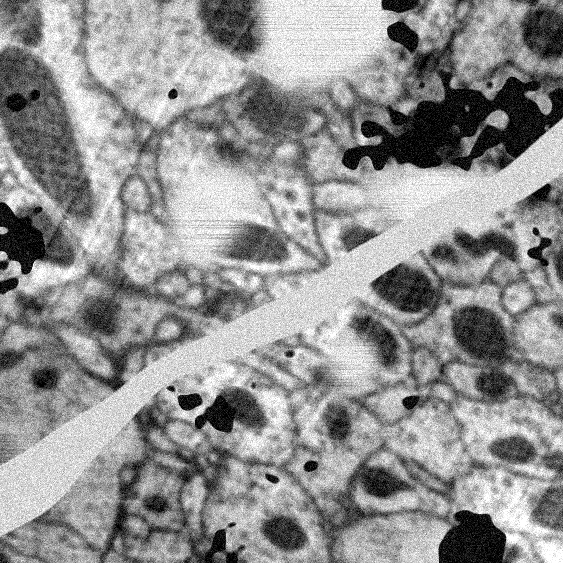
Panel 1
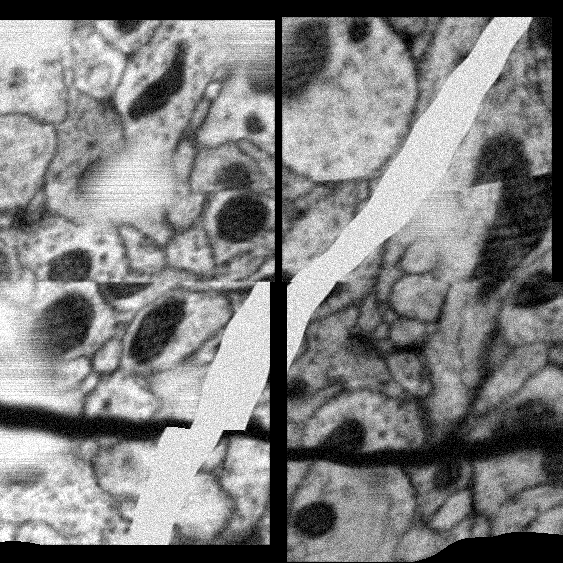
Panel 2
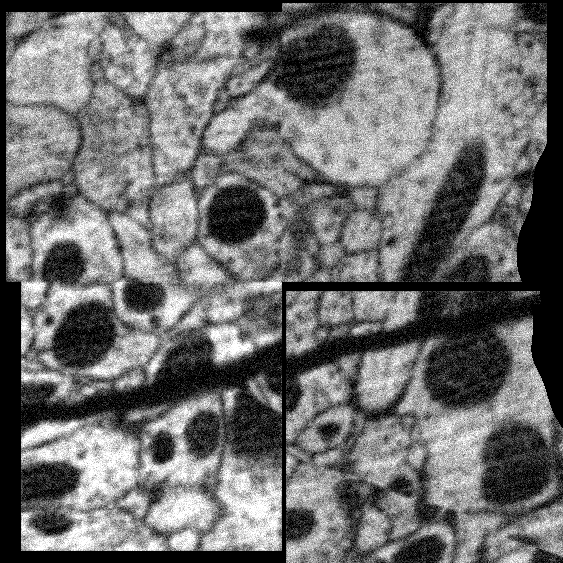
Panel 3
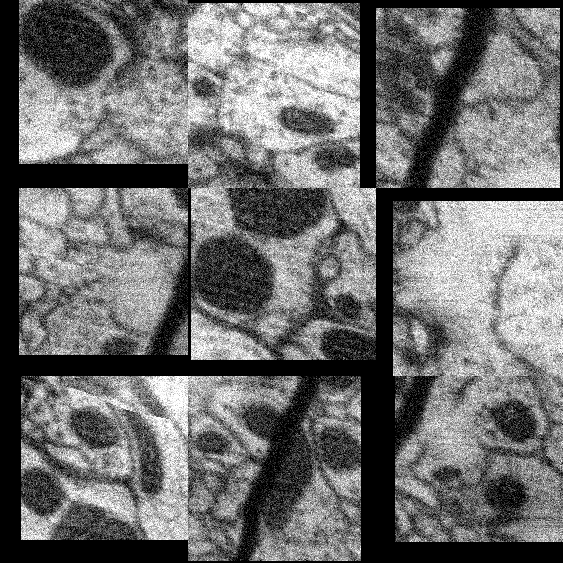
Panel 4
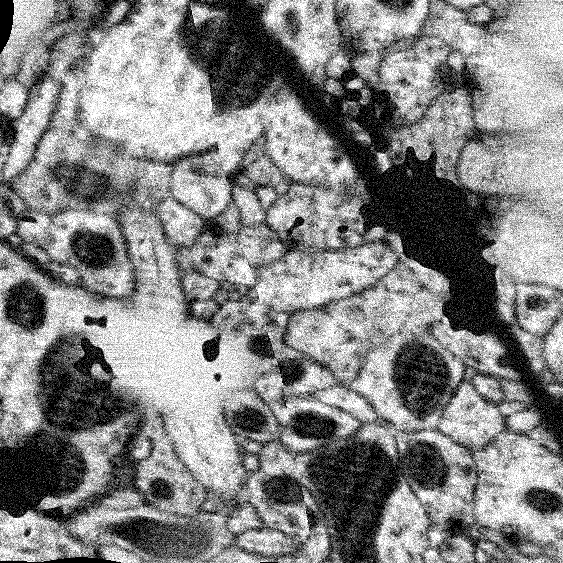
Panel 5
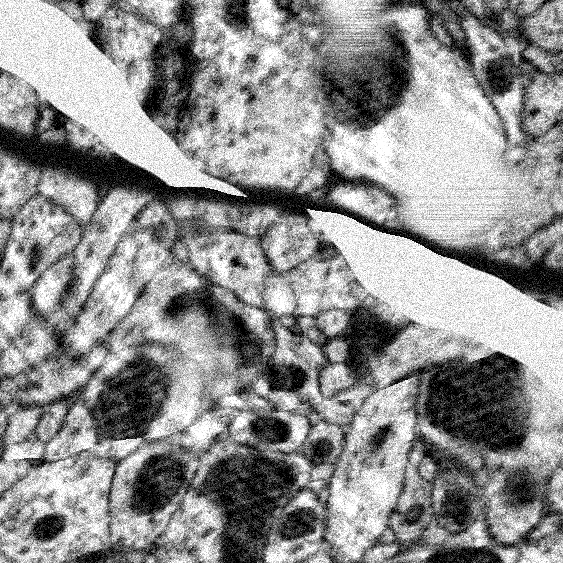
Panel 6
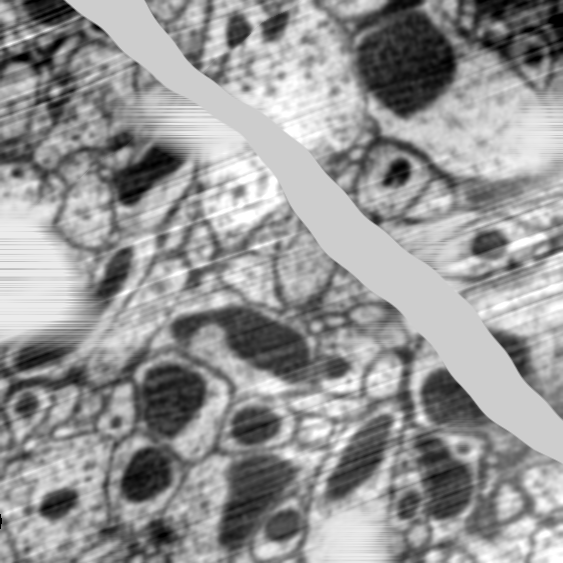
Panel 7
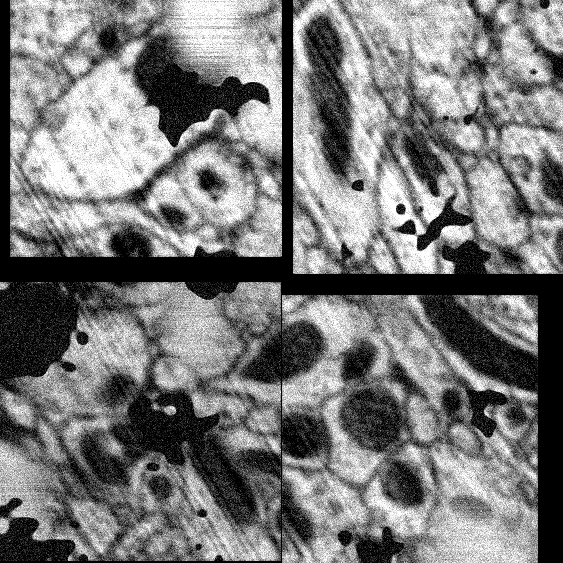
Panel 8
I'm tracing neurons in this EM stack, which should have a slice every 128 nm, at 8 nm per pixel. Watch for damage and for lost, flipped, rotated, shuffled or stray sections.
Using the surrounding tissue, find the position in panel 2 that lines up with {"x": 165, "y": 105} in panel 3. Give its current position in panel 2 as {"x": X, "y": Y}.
{"x": 137, "y": 116}

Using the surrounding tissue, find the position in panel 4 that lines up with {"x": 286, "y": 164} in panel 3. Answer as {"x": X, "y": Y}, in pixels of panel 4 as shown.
{"x": 109, "y": 136}

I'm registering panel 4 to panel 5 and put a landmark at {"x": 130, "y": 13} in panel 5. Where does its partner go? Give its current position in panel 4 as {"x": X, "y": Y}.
{"x": 524, "y": 252}

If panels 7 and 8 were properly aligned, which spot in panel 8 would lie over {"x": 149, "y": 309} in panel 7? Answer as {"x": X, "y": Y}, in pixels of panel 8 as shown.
{"x": 396, "y": 324}

